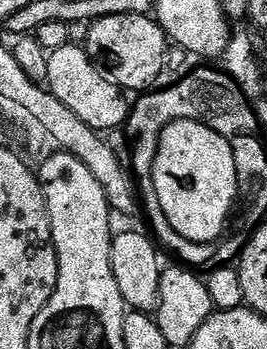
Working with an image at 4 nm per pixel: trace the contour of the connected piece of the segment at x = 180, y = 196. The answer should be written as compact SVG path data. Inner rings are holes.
M176 120L162 128L159 146L153 163L155 194L159 198L159 207L167 216L167 221L183 238L195 243L220 241L226 235L225 223L233 212L233 203L238 203L239 193L235 170L235 156L225 138L220 137L199 122Z

